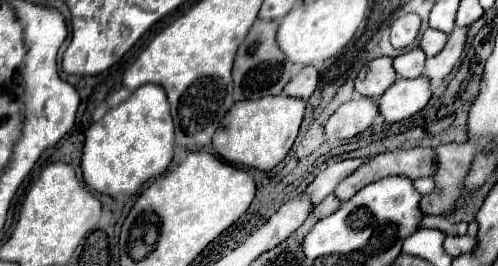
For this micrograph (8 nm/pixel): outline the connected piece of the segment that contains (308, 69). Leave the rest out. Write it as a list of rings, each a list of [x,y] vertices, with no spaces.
[[[304,66],[302,72],[290,80],[290,86],[286,86],[284,94],[308,100],[316,90],[316,74],[318,70],[314,66]]]

